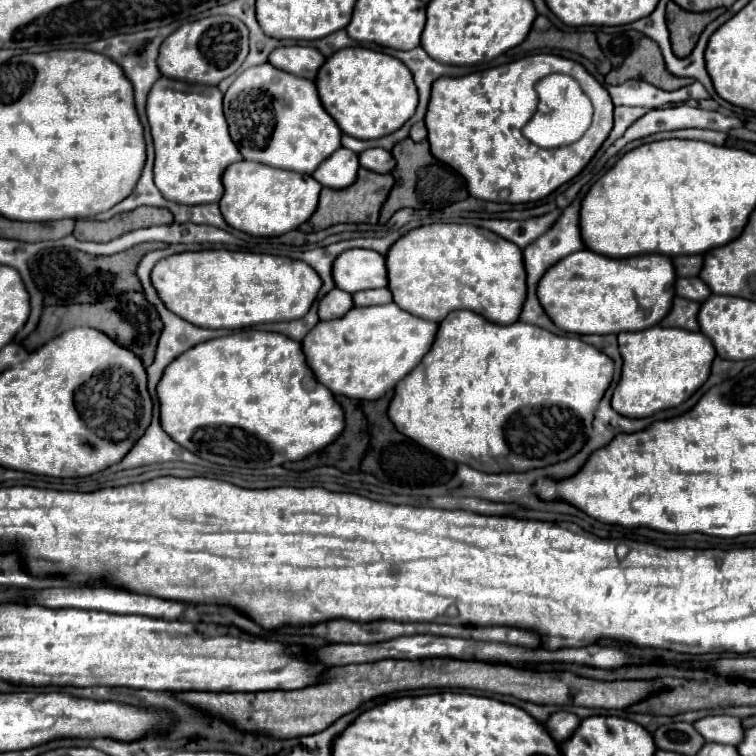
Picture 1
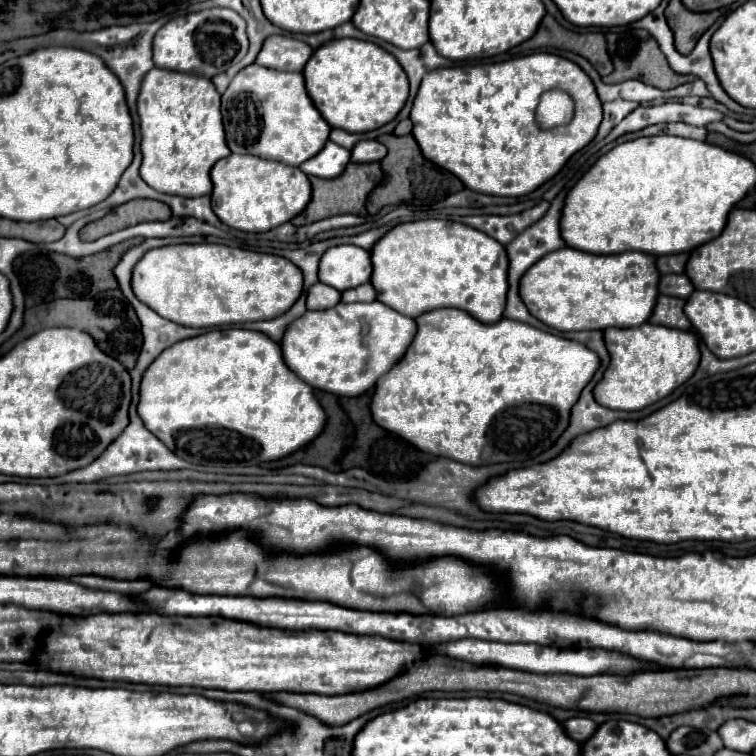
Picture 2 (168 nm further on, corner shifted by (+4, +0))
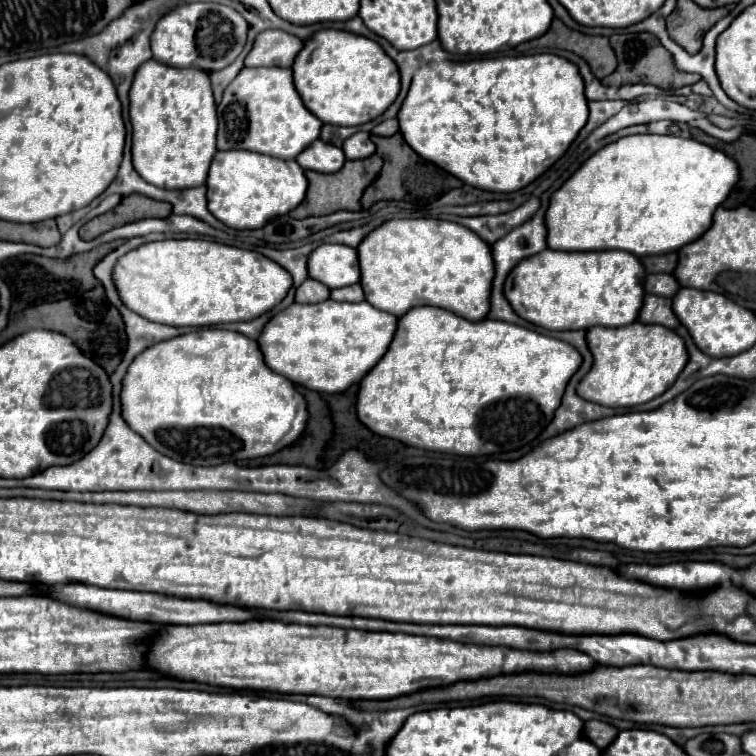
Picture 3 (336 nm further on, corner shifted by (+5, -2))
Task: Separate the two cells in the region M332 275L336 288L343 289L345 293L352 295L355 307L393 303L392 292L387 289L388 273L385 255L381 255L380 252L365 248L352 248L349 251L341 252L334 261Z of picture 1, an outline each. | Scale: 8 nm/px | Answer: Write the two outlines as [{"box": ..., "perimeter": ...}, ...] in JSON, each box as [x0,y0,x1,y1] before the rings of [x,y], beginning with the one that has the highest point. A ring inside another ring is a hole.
[{"box":[332,248,388,293],"perimeter":[[[365,248],[341,252],[332,269],[336,288],[345,293],[381,289],[388,286],[385,255]]]},{"box":[352,288,393,307],"perimeter":[[[387,288],[362,290],[353,293],[352,300],[355,307],[386,305],[388,303],[393,303],[393,295]]]}]

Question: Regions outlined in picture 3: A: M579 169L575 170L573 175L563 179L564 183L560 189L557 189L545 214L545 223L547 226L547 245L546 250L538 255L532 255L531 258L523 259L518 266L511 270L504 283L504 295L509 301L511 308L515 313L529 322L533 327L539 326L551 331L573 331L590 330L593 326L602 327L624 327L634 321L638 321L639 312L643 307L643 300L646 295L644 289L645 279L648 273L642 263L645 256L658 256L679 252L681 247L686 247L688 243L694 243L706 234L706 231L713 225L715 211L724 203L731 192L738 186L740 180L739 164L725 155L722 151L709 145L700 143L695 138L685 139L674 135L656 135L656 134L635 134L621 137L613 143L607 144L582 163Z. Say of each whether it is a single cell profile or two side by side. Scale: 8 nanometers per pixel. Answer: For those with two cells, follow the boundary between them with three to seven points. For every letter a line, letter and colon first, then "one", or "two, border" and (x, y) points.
A: two, border (548, 248), (569, 251), (621, 249), (641, 258)

